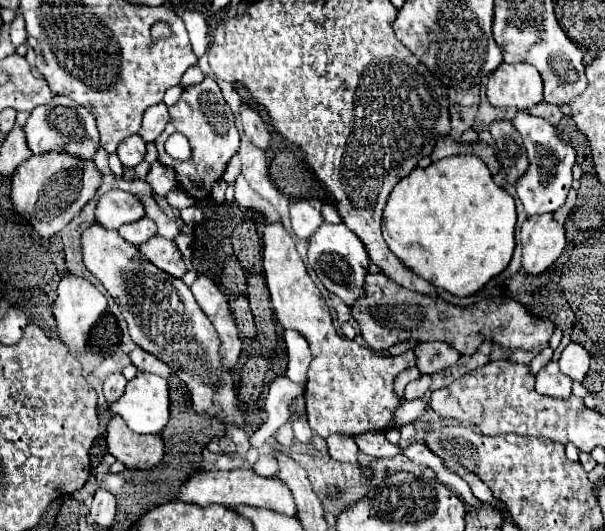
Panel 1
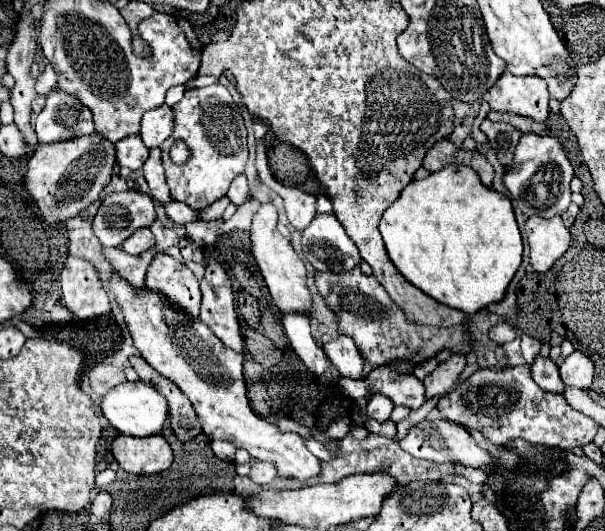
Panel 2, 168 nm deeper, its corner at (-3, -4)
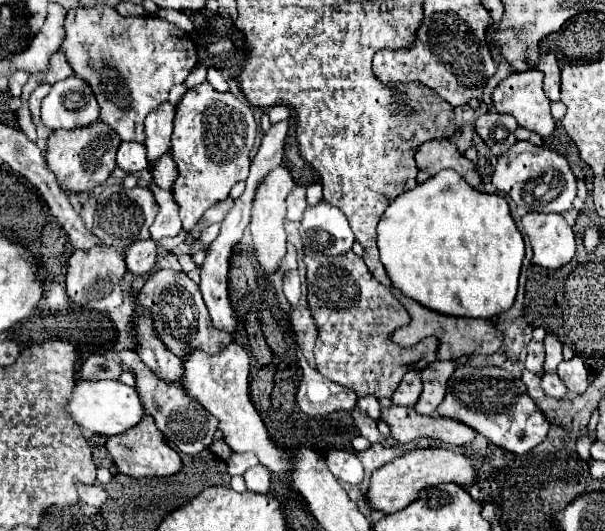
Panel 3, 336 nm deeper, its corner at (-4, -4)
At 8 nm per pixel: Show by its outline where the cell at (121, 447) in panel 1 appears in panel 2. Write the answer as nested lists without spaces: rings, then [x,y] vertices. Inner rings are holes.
[[[159,433],[153,437],[117,435],[111,451],[119,467],[133,475],[155,475],[173,463],[173,449]]]

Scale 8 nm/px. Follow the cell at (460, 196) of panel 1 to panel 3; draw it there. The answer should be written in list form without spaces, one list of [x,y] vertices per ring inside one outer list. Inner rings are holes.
[[[452,169],[418,183],[388,205],[378,223],[378,249],[388,277],[404,295],[444,315],[482,319],[492,319],[512,307],[524,259],[524,239],[510,217],[506,199],[476,191]]]

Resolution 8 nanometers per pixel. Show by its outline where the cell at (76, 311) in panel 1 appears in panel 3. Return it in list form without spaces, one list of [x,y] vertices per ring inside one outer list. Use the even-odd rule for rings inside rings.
[[[96,247],[90,251],[74,251],[70,261],[68,261],[68,273],[66,273],[66,291],[68,297],[82,307],[96,309],[96,311],[106,311],[114,309],[122,303],[124,295],[118,285],[118,281],[124,277],[126,265],[122,253],[118,253],[112,247]]]

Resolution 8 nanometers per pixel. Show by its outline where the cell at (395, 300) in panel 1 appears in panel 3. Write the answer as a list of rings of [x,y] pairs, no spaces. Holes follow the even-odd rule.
[[[306,249],[306,257],[304,263],[308,267],[308,307],[316,319],[318,325],[318,339],[316,339],[316,347],[314,347],[314,355],[316,355],[316,369],[330,381],[350,387],[352,391],[356,391],[358,397],[392,397],[394,389],[398,387],[398,383],[402,381],[404,373],[408,373],[410,369],[414,371],[422,371],[426,365],[430,365],[434,361],[436,355],[436,339],[434,337],[426,337],[422,339],[418,345],[412,345],[410,349],[402,349],[402,345],[394,345],[394,341],[390,341],[392,333],[406,325],[410,321],[406,309],[398,303],[398,299],[394,299],[394,295],[382,285],[378,283],[372,273],[368,271],[366,263],[362,261],[362,257],[354,255],[354,251],[340,255],[340,257],[324,257],[314,253],[312,249]]]

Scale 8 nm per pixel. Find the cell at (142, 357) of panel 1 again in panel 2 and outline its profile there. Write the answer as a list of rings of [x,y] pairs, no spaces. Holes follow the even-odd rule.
[[[139,355],[131,357],[129,363],[137,371],[141,381],[145,381],[147,385],[153,385],[167,399],[171,429],[179,441],[187,443],[187,441],[191,441],[203,433],[201,421],[199,421],[193,405],[187,401],[187,397],[169,379],[161,377],[159,373],[153,373],[153,369],[149,369],[149,365],[145,365],[145,361],[141,361]]]

